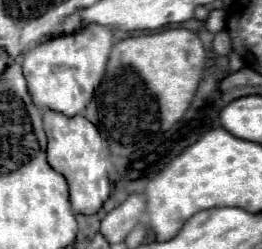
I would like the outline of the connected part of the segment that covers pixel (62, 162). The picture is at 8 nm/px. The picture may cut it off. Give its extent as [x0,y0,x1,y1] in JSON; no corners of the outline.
[43,110,117,214]

